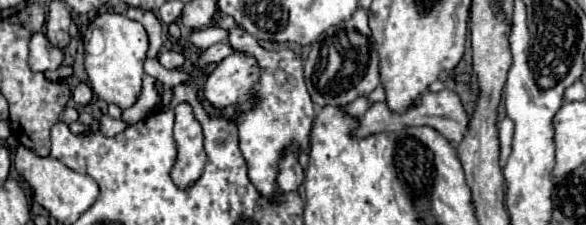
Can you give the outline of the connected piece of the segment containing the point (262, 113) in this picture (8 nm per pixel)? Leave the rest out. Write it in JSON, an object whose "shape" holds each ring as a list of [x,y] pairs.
{"shape":[[[230,16],[216,18],[216,24],[230,30],[228,44],[234,50],[252,54],[260,64],[260,82],[254,88],[254,94],[258,94],[262,100],[252,112],[246,112],[238,118],[238,132],[240,132],[240,150],[248,162],[250,180],[254,182],[254,186],[260,190],[262,196],[272,196],[276,192],[280,150],[288,144],[296,144],[300,150],[308,150],[308,134],[316,118],[316,110],[304,82],[304,70],[302,70],[304,62],[290,48],[270,50],[270,52],[260,48],[256,44],[256,38],[246,34],[244,28],[240,28]]]}

